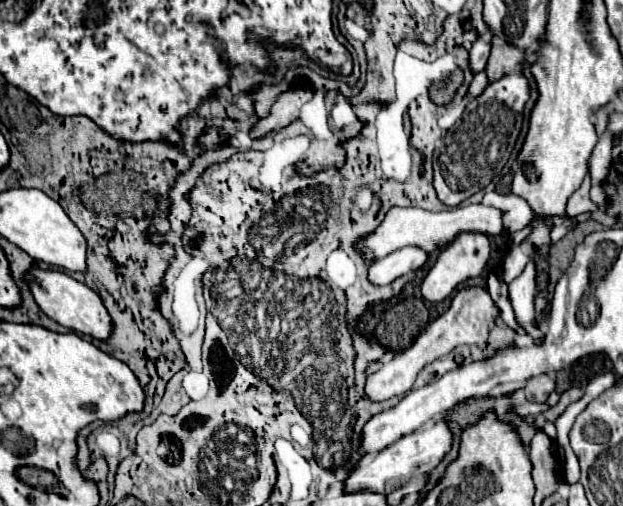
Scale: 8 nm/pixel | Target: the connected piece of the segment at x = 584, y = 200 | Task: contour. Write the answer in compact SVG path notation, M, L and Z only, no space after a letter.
M587 175L583 185L569 197L567 201L567 215L569 217L577 217L581 213L591 213L591 211L597 211L599 207L591 201L589 197L589 189L591 189L591 177Z

